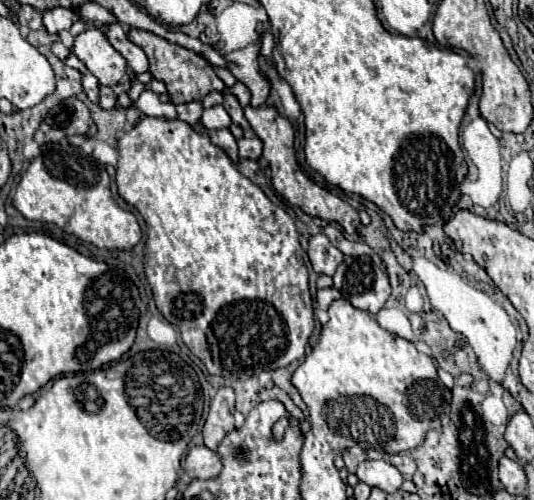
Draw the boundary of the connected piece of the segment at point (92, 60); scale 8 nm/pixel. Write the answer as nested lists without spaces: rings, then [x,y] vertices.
[[[92,27],[74,39],[74,55],[88,67],[100,85],[118,85],[126,75],[126,59],[108,43],[106,35]]]

